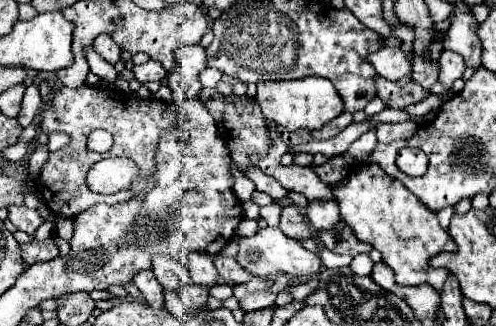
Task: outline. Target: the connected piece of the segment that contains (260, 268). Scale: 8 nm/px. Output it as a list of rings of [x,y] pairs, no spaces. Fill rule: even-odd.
[[[265,226],[265,228],[259,228],[253,236],[235,236],[235,242],[239,246],[239,254],[235,260],[255,276],[289,272],[289,274],[295,274],[299,278],[305,278],[305,276],[317,274],[321,268],[321,260],[317,254],[305,250],[297,240],[291,240],[279,228]]]

